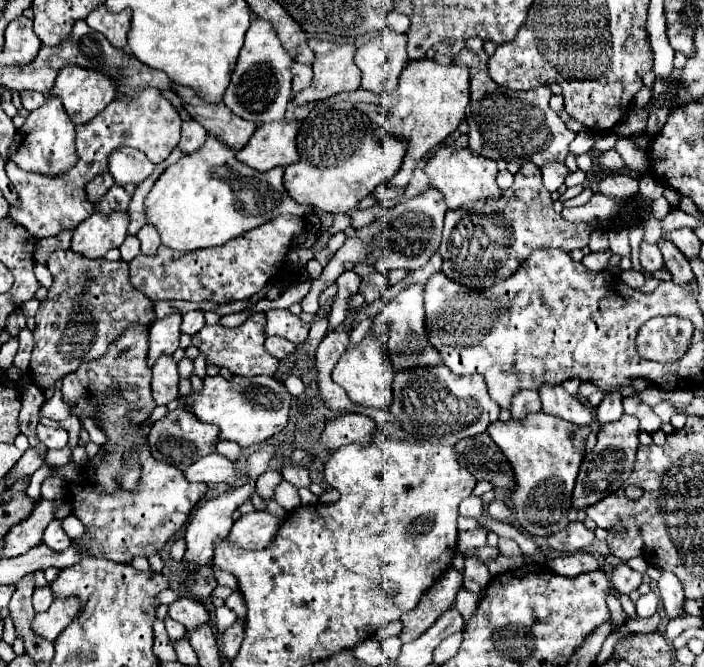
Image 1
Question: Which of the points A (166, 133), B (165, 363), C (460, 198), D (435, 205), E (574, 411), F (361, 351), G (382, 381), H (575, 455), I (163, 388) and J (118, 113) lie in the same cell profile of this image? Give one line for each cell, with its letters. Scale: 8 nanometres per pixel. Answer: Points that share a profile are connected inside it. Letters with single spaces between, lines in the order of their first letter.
A J
B I
C
D
E
F G
H

